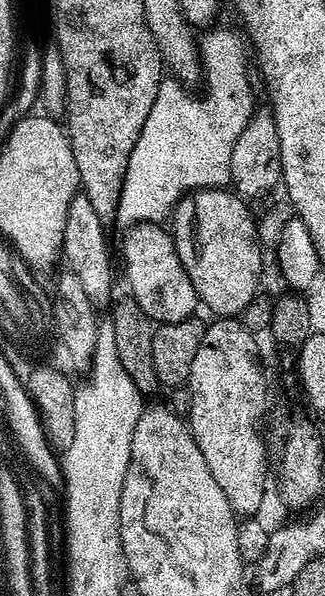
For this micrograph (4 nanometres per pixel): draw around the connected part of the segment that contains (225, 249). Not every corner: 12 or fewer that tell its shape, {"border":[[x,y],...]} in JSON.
{"border":[[191,190],[172,233],[199,303],[241,315],[260,290],[249,206]]}

